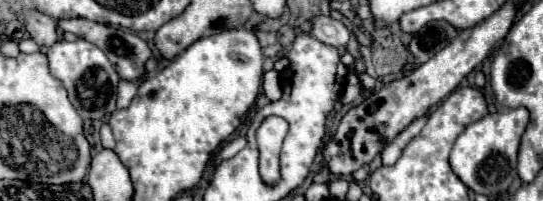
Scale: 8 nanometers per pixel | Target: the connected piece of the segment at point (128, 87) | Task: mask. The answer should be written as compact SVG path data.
M121 81L119 83L119 99L117 99L117 105L119 107L127 107L133 97L137 95L137 85L135 83L127 83L127 81Z

